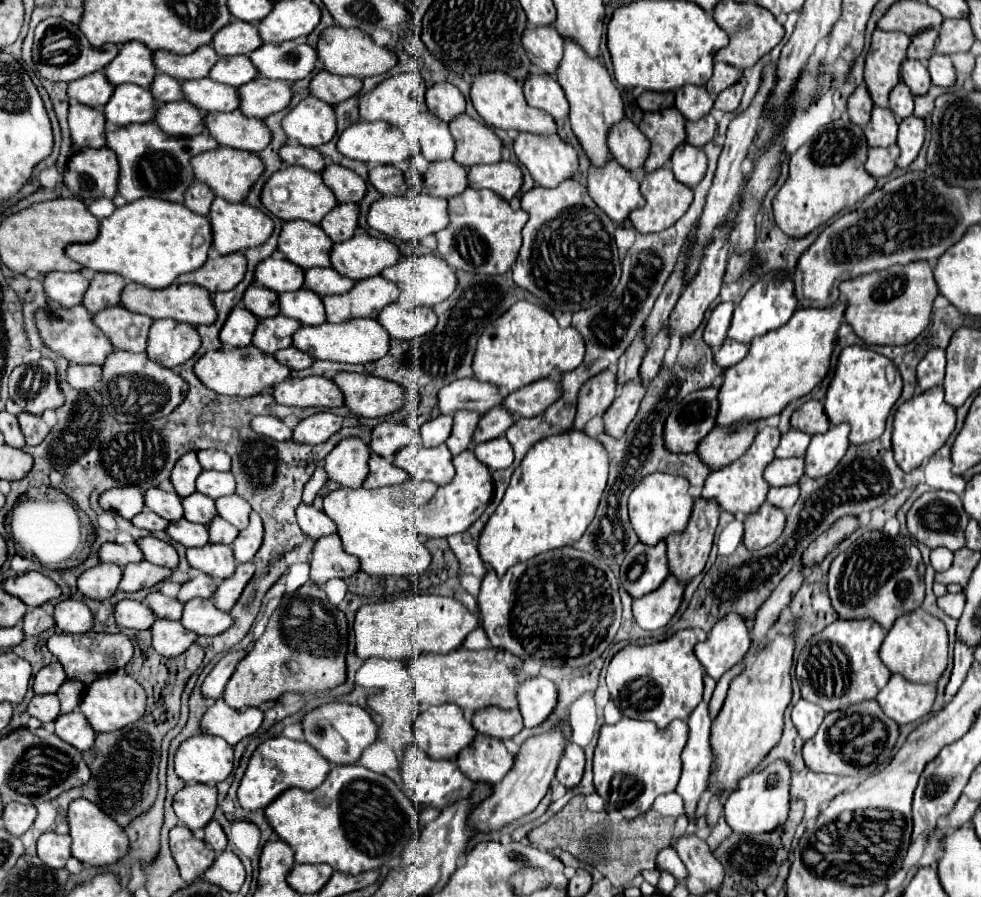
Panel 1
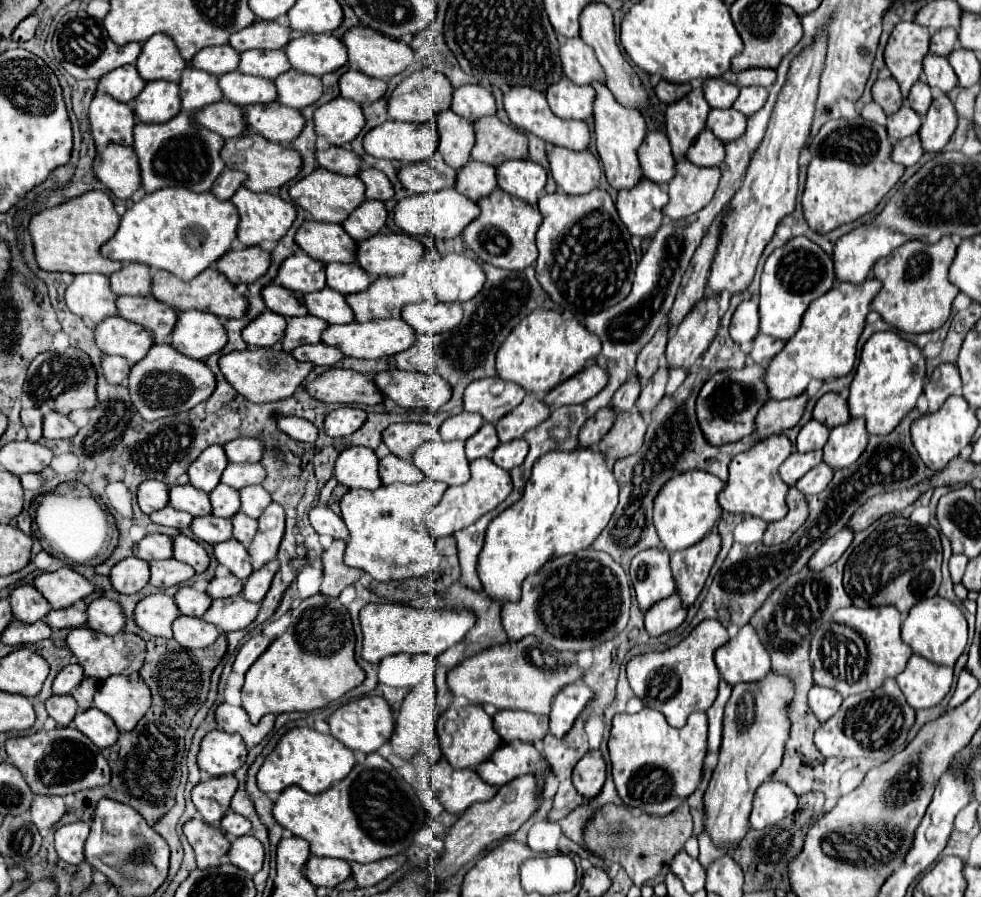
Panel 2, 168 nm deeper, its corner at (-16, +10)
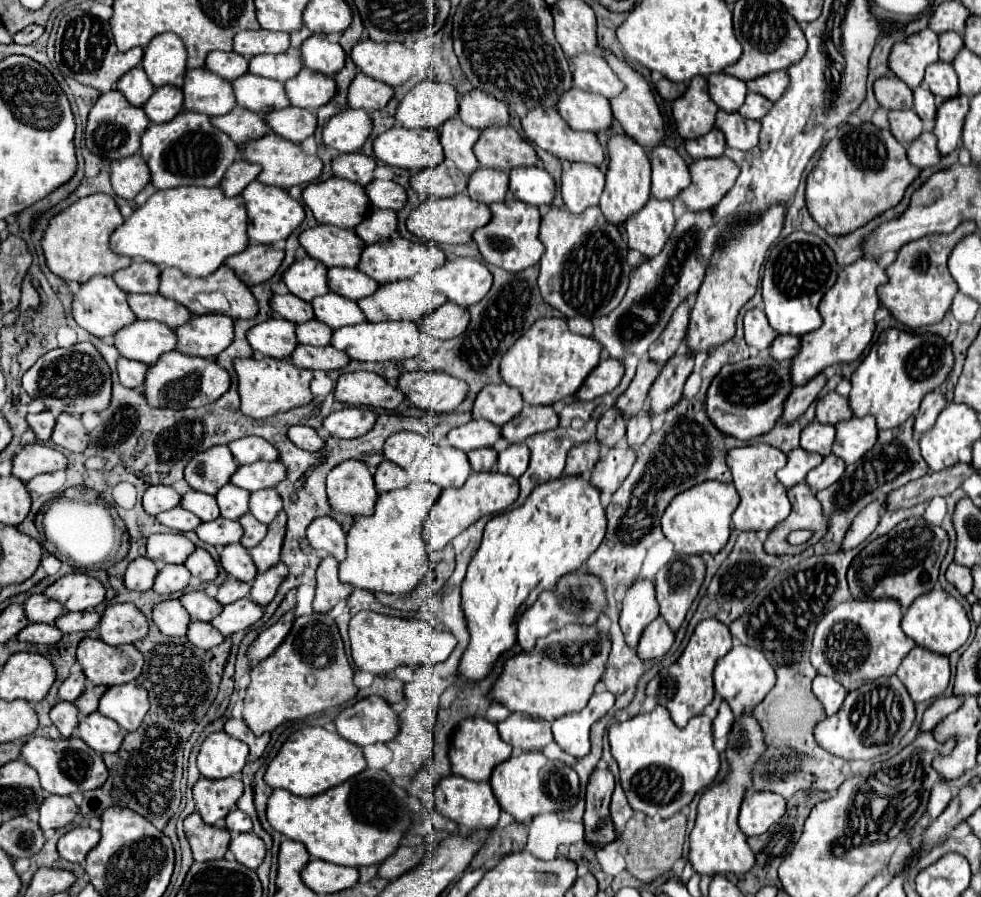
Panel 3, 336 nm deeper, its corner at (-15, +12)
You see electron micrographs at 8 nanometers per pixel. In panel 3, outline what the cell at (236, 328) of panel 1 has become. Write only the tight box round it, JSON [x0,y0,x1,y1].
[247,318,297,358]

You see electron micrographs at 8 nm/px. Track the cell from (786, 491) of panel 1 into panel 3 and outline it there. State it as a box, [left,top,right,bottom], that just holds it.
[805,454,845,492]

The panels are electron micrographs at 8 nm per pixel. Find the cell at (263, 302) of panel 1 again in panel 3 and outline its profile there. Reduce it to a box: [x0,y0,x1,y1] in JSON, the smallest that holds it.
[269,294,315,324]

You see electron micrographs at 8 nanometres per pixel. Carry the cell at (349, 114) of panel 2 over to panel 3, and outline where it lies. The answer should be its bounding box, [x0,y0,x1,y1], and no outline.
[323,108,371,152]

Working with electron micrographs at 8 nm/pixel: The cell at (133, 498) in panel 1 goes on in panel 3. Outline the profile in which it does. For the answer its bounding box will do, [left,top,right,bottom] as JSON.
[143,486,181,516]

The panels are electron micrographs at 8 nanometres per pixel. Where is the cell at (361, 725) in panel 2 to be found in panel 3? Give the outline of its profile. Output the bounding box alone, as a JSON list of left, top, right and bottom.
[335,696,399,746]

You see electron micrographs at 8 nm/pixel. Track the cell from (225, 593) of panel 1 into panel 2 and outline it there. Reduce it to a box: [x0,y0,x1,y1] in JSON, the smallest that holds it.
[242,560,280,602]

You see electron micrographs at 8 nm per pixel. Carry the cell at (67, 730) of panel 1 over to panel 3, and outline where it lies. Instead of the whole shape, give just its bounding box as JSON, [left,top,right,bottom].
[77,712,125,752]

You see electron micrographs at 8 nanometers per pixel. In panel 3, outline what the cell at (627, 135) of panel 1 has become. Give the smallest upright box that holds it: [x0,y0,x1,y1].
[649,144,691,200]

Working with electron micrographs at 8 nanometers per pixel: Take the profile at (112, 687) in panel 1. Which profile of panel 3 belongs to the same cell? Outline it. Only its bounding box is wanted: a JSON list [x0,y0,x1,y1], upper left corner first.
[99,680,149,732]

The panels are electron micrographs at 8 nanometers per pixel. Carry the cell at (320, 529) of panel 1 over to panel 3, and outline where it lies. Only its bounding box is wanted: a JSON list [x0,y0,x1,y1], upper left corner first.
[307,516,347,562]

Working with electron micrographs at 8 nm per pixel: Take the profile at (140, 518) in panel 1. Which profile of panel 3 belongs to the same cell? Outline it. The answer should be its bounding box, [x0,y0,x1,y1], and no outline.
[155,506,201,532]

